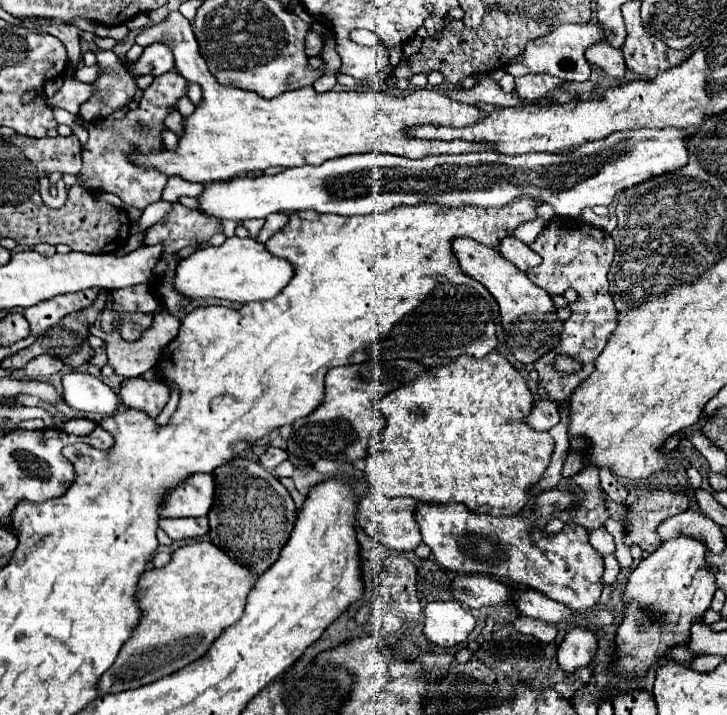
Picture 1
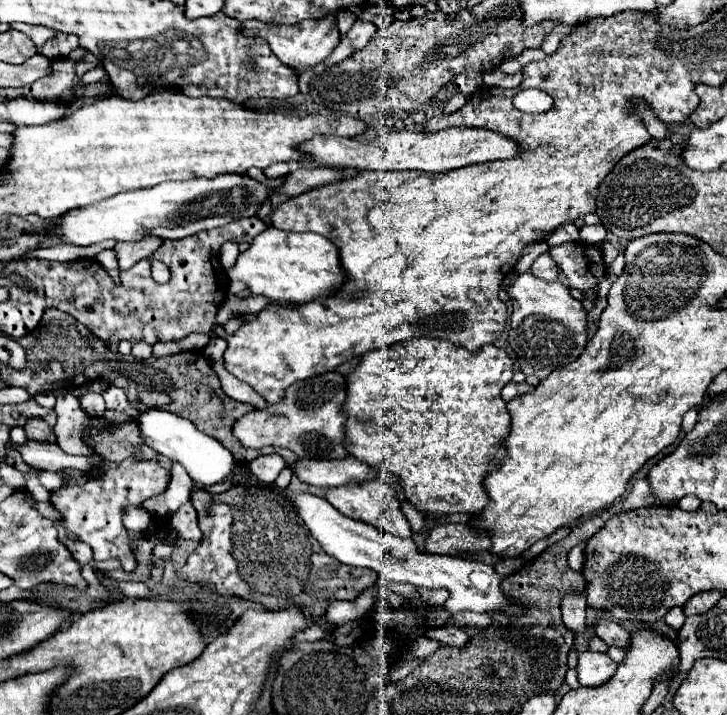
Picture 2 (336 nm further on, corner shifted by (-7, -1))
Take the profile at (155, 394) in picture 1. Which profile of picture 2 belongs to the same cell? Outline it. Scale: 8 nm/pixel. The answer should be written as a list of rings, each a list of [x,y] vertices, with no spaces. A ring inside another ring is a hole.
[[[194,485],[192,487],[192,505],[198,511],[199,527],[204,533],[204,539],[200,541],[200,547],[190,555],[186,567],[182,567],[180,573],[186,575],[190,581],[198,581],[198,583],[206,585],[208,589],[216,589],[218,593],[236,595],[236,597],[260,603],[266,609],[282,609],[284,605],[296,603],[296,605],[302,605],[302,611],[308,617],[320,617],[330,607],[330,601],[336,601],[336,599],[354,601],[362,591],[372,587],[380,577],[372,569],[344,565],[338,559],[328,557],[328,553],[320,547],[320,543],[316,543],[312,539],[312,535],[309,535],[309,530],[302,523],[300,517],[296,515],[296,509],[292,509],[292,503],[288,503],[288,499],[284,499],[284,495],[280,495],[274,487],[262,489],[262,491],[258,491],[258,489],[250,491],[250,487],[232,487],[226,493],[220,493],[220,495],[212,493],[211,495],[202,487]],[[244,491],[248,491],[246,493],[248,495],[248,507],[240,509],[244,505]],[[222,501],[238,507],[238,510],[243,512],[243,519],[233,519],[232,526],[230,517],[208,517],[204,513],[204,509],[210,503],[222,503]]]

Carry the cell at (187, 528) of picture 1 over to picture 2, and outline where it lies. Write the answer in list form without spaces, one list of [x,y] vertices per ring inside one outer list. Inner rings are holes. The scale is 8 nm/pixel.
[[[184,503],[170,519],[170,529],[178,533],[180,539],[190,539],[190,541],[200,541],[202,531],[198,527],[198,517],[192,507],[192,503]]]

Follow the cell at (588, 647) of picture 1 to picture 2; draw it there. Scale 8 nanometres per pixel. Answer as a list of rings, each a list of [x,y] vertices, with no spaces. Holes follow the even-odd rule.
[[[582,651],[578,655],[578,681],[586,687],[596,687],[608,681],[616,673],[616,663],[608,657],[608,653],[594,653],[594,651]]]

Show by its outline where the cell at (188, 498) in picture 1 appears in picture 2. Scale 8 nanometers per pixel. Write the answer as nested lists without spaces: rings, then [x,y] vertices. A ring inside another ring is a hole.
[[[124,459],[120,463],[104,461],[98,473],[88,475],[86,483],[76,483],[74,479],[64,479],[64,485],[50,493],[52,507],[60,513],[64,529],[78,537],[78,541],[88,543],[94,551],[94,561],[120,559],[124,571],[136,569],[136,557],[132,553],[128,529],[122,523],[122,515],[128,507],[142,507],[144,501],[164,493],[170,485],[170,473],[154,459]]]

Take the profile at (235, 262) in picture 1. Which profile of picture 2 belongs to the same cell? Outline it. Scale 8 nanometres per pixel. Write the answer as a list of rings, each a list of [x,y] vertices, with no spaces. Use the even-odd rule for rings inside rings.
[[[268,227],[264,233],[260,233],[250,243],[250,249],[240,253],[234,267],[230,267],[226,273],[234,295],[240,291],[250,291],[252,295],[294,303],[306,303],[332,295],[332,291],[344,281],[338,261],[338,247],[332,241],[316,233],[288,233],[276,227]]]

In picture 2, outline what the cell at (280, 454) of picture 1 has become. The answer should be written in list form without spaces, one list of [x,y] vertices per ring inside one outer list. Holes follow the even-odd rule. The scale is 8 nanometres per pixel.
[[[262,455],[256,457],[252,463],[248,463],[252,475],[262,483],[274,483],[278,473],[286,467],[286,461],[282,455]]]

